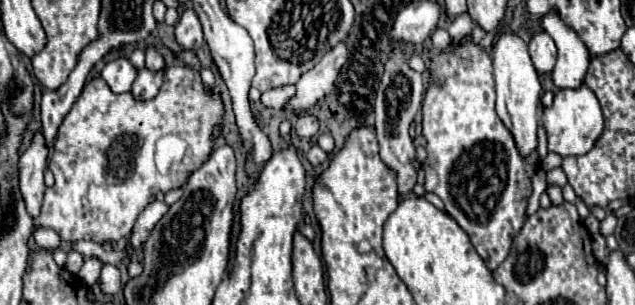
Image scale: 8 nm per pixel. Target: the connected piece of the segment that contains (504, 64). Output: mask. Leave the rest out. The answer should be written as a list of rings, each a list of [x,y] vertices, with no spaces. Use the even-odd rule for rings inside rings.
[[[510,29],[502,31],[498,41],[492,45],[492,67],[494,67],[494,81],[496,81],[496,113],[502,123],[510,129],[516,139],[516,145],[522,155],[530,155],[538,141],[536,141],[536,127],[538,127],[538,105],[542,85],[538,81],[538,73],[530,61],[526,43]]]

